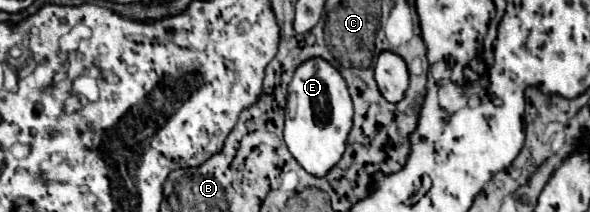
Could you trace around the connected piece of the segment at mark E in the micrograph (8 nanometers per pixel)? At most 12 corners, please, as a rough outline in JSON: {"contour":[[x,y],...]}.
{"contour":[[324,58],[288,84],[284,140],[306,172],[342,158],[352,100]]}

